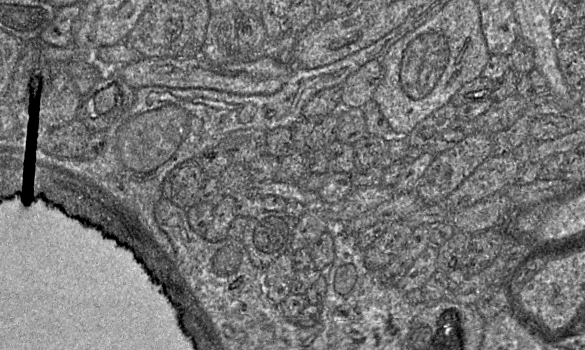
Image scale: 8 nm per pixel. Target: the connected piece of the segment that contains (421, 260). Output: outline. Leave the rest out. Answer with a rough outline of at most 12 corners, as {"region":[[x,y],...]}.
{"region":[[429,245],[396,285],[422,289],[437,269],[438,247]]}

